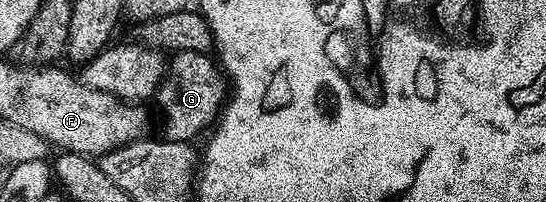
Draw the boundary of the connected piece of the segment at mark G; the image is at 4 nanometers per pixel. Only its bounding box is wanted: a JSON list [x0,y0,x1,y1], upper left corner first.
[157,51,228,142]

